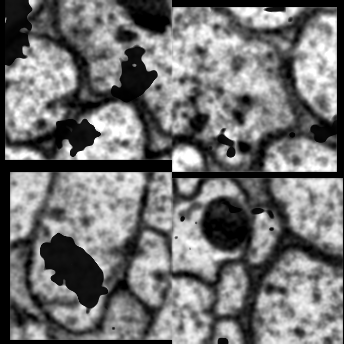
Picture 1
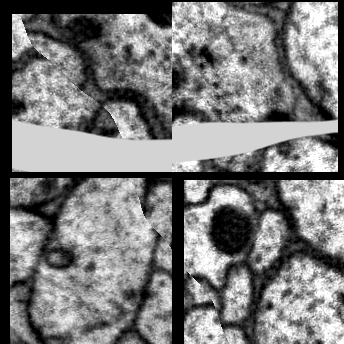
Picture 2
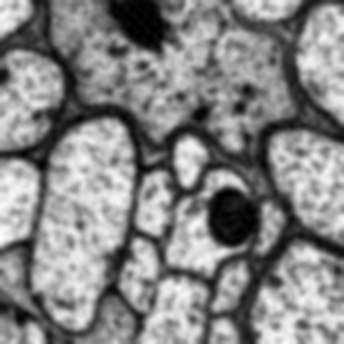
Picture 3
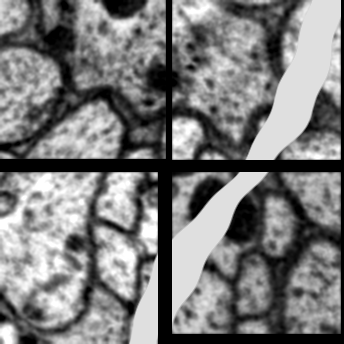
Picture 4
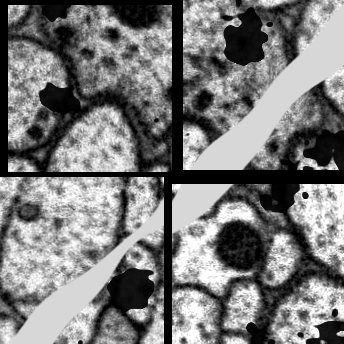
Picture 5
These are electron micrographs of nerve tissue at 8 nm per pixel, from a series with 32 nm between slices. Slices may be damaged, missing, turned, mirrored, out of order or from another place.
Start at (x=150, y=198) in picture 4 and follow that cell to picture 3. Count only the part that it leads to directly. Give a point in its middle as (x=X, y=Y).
(x=219, y=223)

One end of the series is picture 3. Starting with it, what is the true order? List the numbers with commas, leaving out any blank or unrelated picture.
3, 1, 5, 2, 4

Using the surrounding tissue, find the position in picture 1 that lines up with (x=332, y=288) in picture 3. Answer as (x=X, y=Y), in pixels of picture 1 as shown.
(x=328, y=296)

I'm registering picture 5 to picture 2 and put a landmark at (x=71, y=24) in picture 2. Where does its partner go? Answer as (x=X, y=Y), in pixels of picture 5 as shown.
(x=56, y=31)

